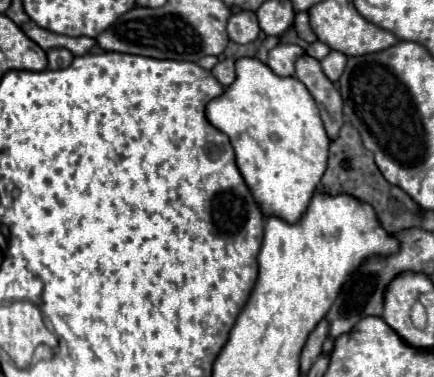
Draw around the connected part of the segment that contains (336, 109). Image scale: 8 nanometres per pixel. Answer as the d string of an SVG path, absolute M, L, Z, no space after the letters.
M306 53L302 57L298 57L298 61L296 61L296 77L312 93L312 97L320 109L326 133L330 139L334 139L336 133L340 131L342 123L344 123L344 119L342 119L342 97L340 97L338 89L324 75L320 61L306 55Z

